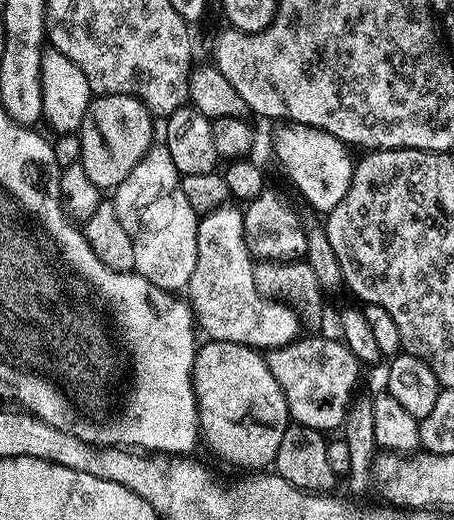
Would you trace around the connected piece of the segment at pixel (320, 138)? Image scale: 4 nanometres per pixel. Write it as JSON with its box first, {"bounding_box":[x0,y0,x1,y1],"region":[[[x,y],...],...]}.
{"bounding_box":[276,122,354,214],"region":[[[284,122],[279,125],[276,132],[276,156],[280,159],[280,164],[284,167],[284,172],[288,175],[293,186],[300,191],[300,196],[316,212],[327,214],[346,198],[346,190],[350,190],[352,182],[352,169],[354,167],[354,156],[351,156],[349,145],[344,144],[334,134],[326,134],[317,128],[311,128],[305,124],[294,124]]]}

